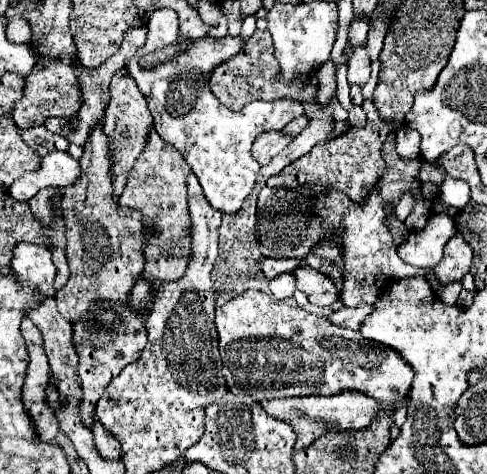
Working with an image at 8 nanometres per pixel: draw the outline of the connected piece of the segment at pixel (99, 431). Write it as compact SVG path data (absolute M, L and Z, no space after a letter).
M94 413L94 441L96 441L96 447L100 451L102 457L120 457L122 455L122 445L120 445L120 439L108 431L102 423L100 423L100 417Z

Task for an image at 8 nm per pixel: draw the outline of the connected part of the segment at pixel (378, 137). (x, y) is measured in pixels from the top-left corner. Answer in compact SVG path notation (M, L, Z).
M364 101L362 109L368 117L364 127L350 127L346 133L334 137L332 141L318 143L308 155L300 157L296 163L288 165L284 171L270 177L266 181L266 185L268 187L300 187L300 185L304 185L304 187L312 189L314 193L340 189L356 203L364 201L364 195L368 195L368 191L374 187L374 183L384 173L386 163L380 155L380 147L382 147L390 127L380 119L378 113L374 113L372 101Z

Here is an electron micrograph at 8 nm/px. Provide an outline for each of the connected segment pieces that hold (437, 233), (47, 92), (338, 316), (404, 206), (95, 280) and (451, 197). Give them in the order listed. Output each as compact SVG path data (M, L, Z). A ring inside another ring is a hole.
M432 213L422 229L408 233L406 241L398 245L398 255L410 265L436 265L454 233L454 221L448 215Z
M38 59L30 75L26 77L24 95L14 105L14 121L20 129L30 129L42 125L48 117L72 117L80 109L80 89L78 79L72 71L68 59Z
M360 305L356 309L350 307L340 307L338 311L332 311L328 315L328 321L338 325L338 327L348 327L352 331L358 331L360 323L366 319L366 315L372 313L372 305Z
M406 191L406 193L400 197L400 201L396 203L396 207L394 207L394 209L396 209L396 217L398 217L400 221L404 221L404 219L412 213L414 205L416 205L416 197L414 197L412 193L408 195L408 191Z
M96 125L88 143L84 145L84 155L80 159L82 177L76 187L54 189L48 187L34 195L28 203L32 213L38 215L42 225L50 225L52 207L50 199L62 195L62 215L66 221L66 257L70 265L68 283L56 293L58 311L70 323L80 321L90 315L90 307L98 301L116 301L126 305L130 301L130 291L142 275L144 257L142 257L142 223L140 213L132 209L122 209L112 199L112 181L110 181L110 159L108 159L108 141L102 131L102 125Z
M444 175L442 187L440 187L440 197L448 205L456 205L456 209L462 209L470 201L470 187L462 179L452 179Z

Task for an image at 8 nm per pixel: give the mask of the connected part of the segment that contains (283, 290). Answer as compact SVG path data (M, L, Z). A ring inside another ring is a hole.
M282 273L270 281L270 291L276 299L288 299L296 291L296 277L292 273Z

